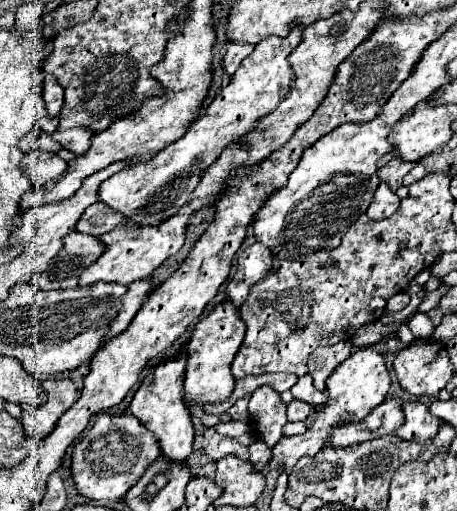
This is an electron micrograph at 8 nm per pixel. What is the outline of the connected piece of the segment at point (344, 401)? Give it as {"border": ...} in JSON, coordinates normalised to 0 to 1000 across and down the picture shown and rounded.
{"border":[[[790,681],[777,693],[768,693],[716,740],[720,783],[716,783],[711,795],[702,795],[694,802],[694,814],[689,814],[685,830],[672,838],[672,845],[659,849],[659,853],[641,853],[641,857],[615,857],[615,865],[602,869],[597,904],[589,904],[589,920],[597,920],[611,908],[619,908],[628,920],[637,920],[637,912],[659,892],[667,892],[667,888],[685,892],[685,888],[702,885],[711,877],[733,830],[742,834],[742,830],[794,822],[816,798],[825,798],[847,779],[851,759],[856,759],[856,740],[851,740],[842,705],[838,705],[838,697],[829,689],[821,689],[812,681]]]}

